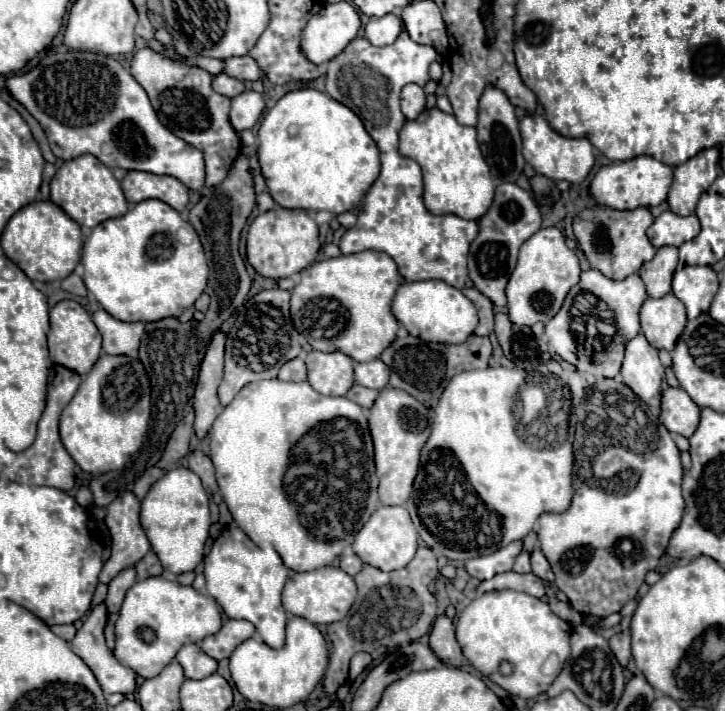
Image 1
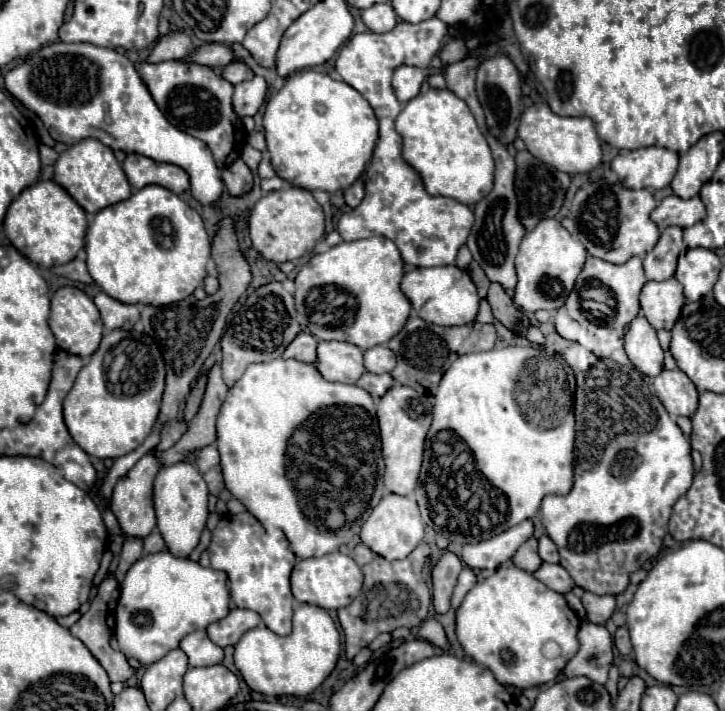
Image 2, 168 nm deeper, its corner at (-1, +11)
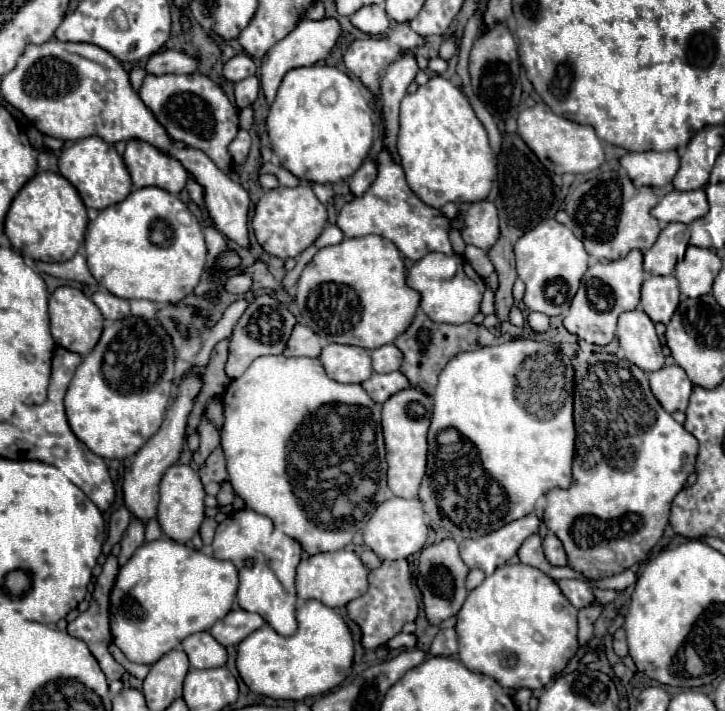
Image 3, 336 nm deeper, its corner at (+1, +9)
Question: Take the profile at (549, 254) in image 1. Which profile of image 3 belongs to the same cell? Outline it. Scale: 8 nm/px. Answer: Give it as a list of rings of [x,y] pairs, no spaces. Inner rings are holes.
[[[548,218],[544,222],[540,222],[540,226],[534,226],[530,232],[526,232],[514,246],[516,252],[516,270],[518,270],[518,278],[526,284],[526,294],[524,294],[524,304],[534,310],[534,312],[544,312],[548,316],[558,316],[564,314],[580,286],[580,280],[584,276],[584,272],[588,270],[588,262],[590,262],[590,254],[584,250],[584,244],[572,234],[572,230],[560,222],[556,222],[554,218]]]

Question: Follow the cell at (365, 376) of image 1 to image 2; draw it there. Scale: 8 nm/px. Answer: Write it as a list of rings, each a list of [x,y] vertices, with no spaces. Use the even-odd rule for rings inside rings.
[[[374,346],[364,352],[364,368],[372,374],[384,374],[390,372],[396,364],[396,356],[386,346]]]

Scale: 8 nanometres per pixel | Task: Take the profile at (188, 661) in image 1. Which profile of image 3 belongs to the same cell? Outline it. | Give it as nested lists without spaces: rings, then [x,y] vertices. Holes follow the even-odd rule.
[[[198,632],[182,642],[192,668],[216,668],[226,664],[226,648],[218,644],[210,632]]]

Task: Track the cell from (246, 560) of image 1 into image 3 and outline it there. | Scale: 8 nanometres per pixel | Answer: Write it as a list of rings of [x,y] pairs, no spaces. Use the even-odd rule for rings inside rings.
[[[242,508],[230,514],[224,522],[218,524],[216,536],[212,542],[212,552],[220,560],[230,560],[240,570],[238,586],[238,604],[248,612],[260,614],[278,634],[292,636],[298,628],[296,622],[296,566],[300,562],[302,548],[296,540],[284,538],[276,540],[276,528],[268,516],[256,514],[250,508]]]

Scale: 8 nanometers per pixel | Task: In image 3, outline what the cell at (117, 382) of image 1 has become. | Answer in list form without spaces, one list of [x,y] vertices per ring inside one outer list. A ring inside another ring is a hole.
[[[128,316],[120,322],[110,322],[104,328],[102,338],[96,344],[96,348],[78,366],[78,370],[68,386],[64,404],[66,404],[66,416],[68,416],[72,432],[94,454],[98,454],[102,458],[124,460],[124,458],[136,454],[140,450],[140,446],[144,446],[144,442],[148,442],[148,438],[152,434],[156,434],[156,430],[162,426],[166,406],[172,398],[174,354],[176,352],[172,346],[172,338],[168,338],[168,334],[164,334],[164,328],[158,324],[158,320],[154,320],[154,318],[138,320],[136,316]],[[108,352],[116,354],[116,358],[118,358],[118,362],[114,366],[106,364]]]

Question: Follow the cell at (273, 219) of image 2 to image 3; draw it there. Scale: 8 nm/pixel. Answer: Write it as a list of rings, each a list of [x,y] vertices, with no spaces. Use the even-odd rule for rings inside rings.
[[[298,184],[294,188],[278,186],[274,190],[268,190],[256,204],[252,218],[252,228],[258,244],[268,254],[278,256],[282,260],[296,258],[300,252],[304,252],[320,236],[324,226],[326,226],[326,206],[316,198],[314,190],[308,184]]]

